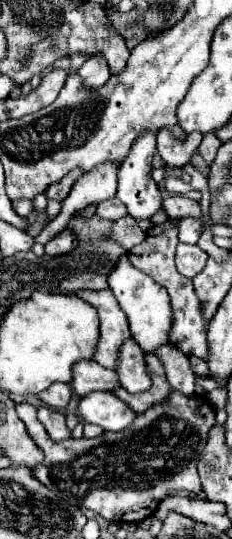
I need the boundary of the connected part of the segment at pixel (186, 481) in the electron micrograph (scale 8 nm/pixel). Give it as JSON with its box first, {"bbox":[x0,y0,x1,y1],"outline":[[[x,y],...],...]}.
{"bbox":[17,391,215,523],"outline":[[[173,391],[167,403],[141,413],[135,423],[119,433],[103,433],[95,439],[65,439],[59,443],[47,435],[33,405],[17,405],[17,415],[31,439],[45,453],[45,461],[35,469],[35,477],[49,491],[55,491],[59,499],[79,509],[91,509],[107,521],[139,523],[153,515],[169,493],[187,491],[197,495],[201,491],[197,459],[207,443],[209,429],[215,425],[213,407],[203,395],[187,397]]]}

